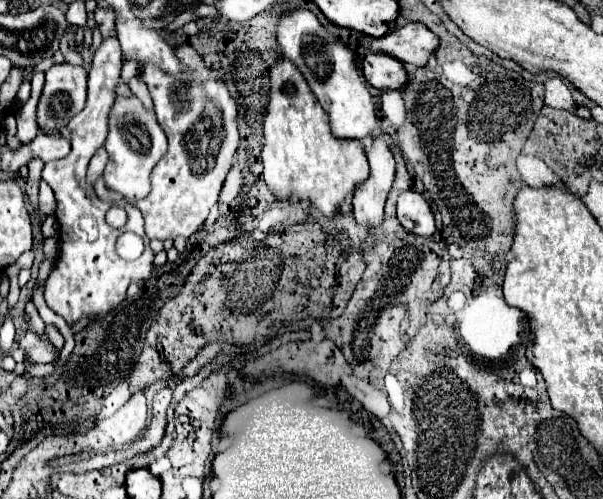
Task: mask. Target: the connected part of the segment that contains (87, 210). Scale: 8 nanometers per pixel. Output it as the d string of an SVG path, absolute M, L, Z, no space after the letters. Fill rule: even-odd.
M115 36L105 38L95 56L89 70L89 90L85 108L73 116L67 124L71 130L71 152L61 160L51 160L43 168L43 180L53 188L57 198L55 218L59 222L57 240L61 244L55 266L46 280L44 298L47 305L59 316L73 324L87 316L99 316L111 312L119 302L125 300L125 292L133 282L145 282L153 268L153 252L149 248L149 240L143 232L143 216L137 208L131 206L131 218L123 228L111 228L105 222L105 212L113 206L111 202L99 200L93 192L87 192L85 172L91 156L97 148L103 146L107 138L107 118L117 98L115 88L121 78L121 46ZM123 232L135 232L145 240L145 252L133 260L125 262L115 252L115 240Z

